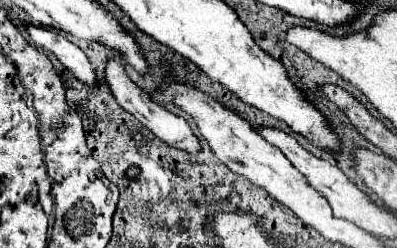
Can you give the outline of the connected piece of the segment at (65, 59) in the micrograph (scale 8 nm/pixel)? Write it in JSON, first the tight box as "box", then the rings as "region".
{"box":[27,24,97,84],"region":[[[27,24],[27,34],[31,36],[33,44],[41,50],[47,50],[51,54],[57,56],[57,60],[75,76],[79,78],[81,82],[85,84],[95,84],[97,78],[95,78],[95,70],[89,62],[89,58],[85,56],[85,52],[73,44],[71,40],[67,40],[65,36],[53,32],[53,30],[47,30],[43,26],[35,26],[35,24]]]}

